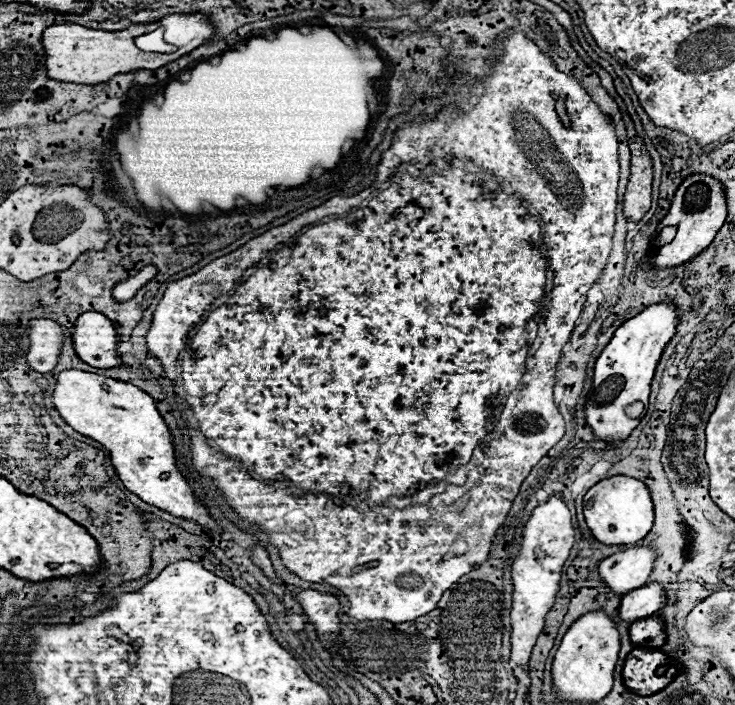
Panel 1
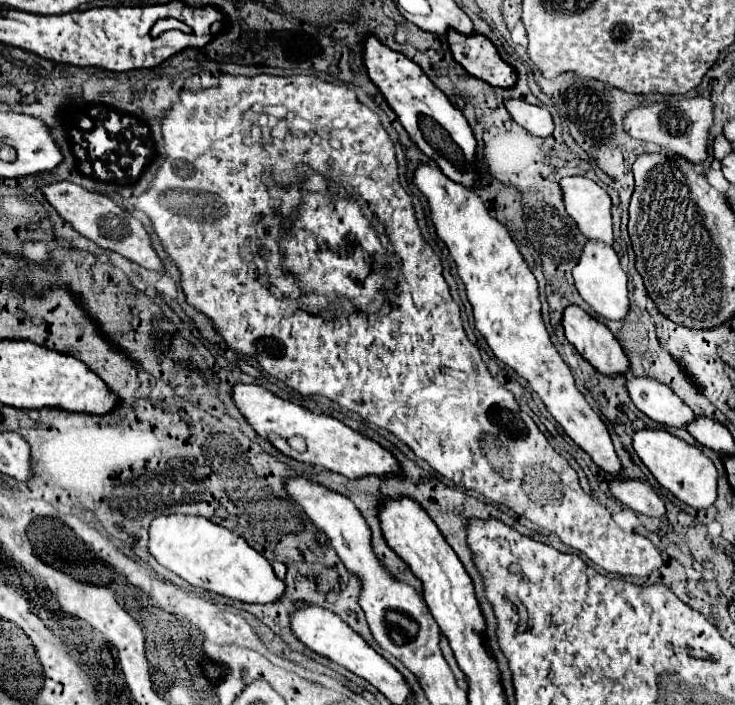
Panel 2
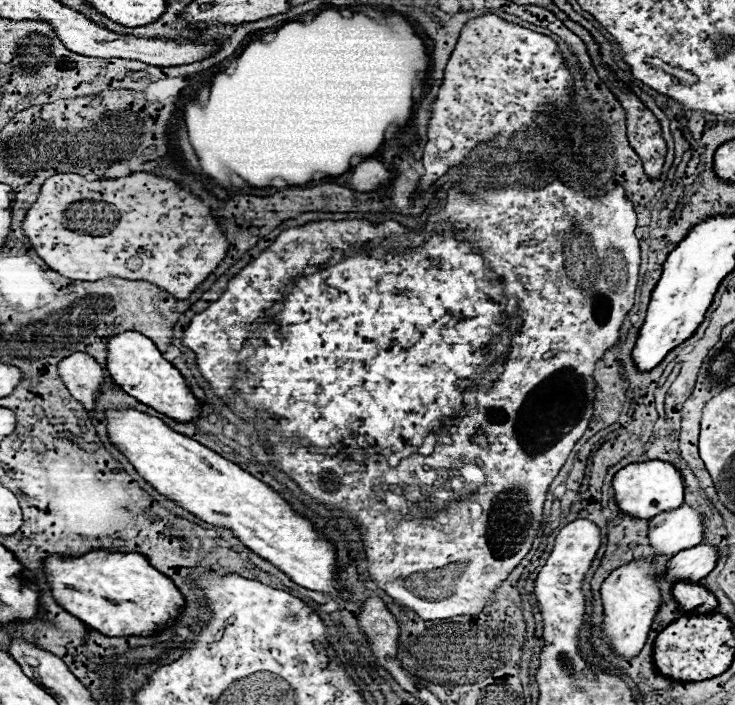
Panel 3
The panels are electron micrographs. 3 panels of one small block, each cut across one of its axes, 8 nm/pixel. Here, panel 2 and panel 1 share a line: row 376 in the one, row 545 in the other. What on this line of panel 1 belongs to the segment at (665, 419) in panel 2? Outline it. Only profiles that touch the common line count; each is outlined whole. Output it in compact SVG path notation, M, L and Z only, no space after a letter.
M632 544L628 550L616 552L606 560L602 560L600 574L604 582L612 588L612 592L626 594L648 582L656 558L658 554L652 546Z

